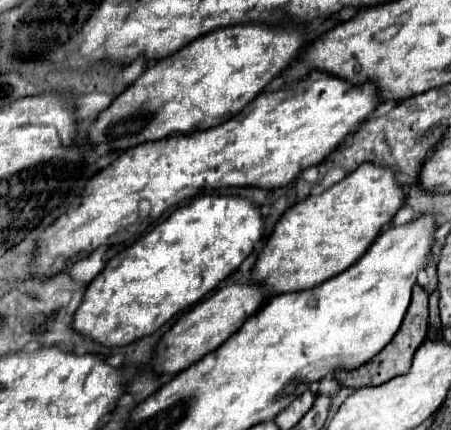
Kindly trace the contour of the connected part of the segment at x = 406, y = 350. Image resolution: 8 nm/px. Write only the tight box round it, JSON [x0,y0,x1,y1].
[336,286,428,388]

